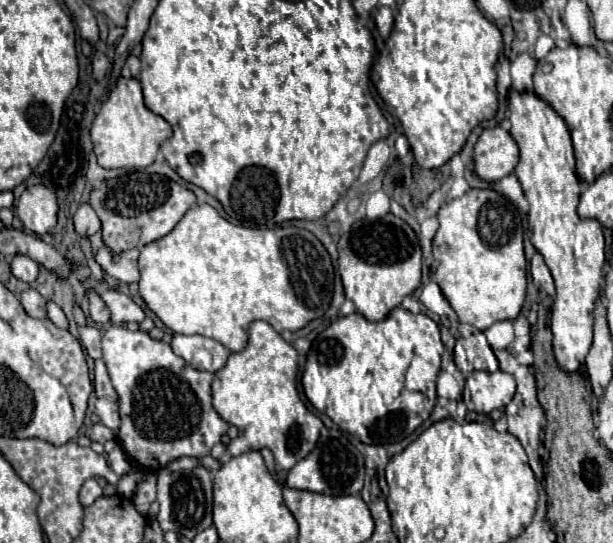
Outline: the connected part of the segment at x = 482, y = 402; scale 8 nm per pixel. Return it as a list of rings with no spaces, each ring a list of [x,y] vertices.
[[[479,370],[466,380],[469,388],[465,382],[462,401],[469,411],[489,414],[493,410],[503,410],[513,400],[515,378],[507,372]]]

